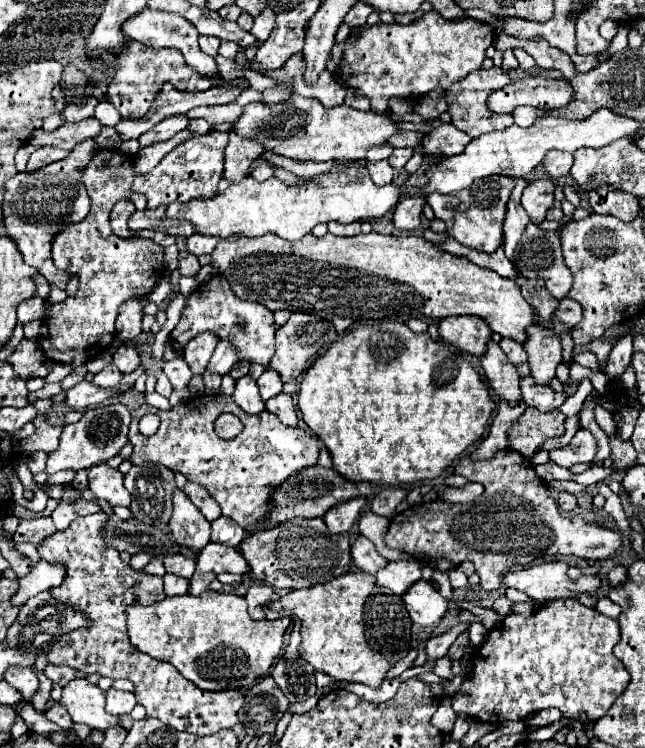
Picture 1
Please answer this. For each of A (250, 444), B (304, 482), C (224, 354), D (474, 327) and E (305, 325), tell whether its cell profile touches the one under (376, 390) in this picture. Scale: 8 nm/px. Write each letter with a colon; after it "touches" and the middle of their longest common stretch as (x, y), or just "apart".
A: touches (313, 434)
B: touches (351, 480)
C: apart
D: touches (450, 346)
E: touches (317, 356)

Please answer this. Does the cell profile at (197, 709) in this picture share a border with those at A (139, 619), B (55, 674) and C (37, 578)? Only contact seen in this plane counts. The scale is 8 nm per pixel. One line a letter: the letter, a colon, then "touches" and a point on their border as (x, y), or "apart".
A: touches (168, 661)
B: touches (63, 664)
C: touches (58, 564)

